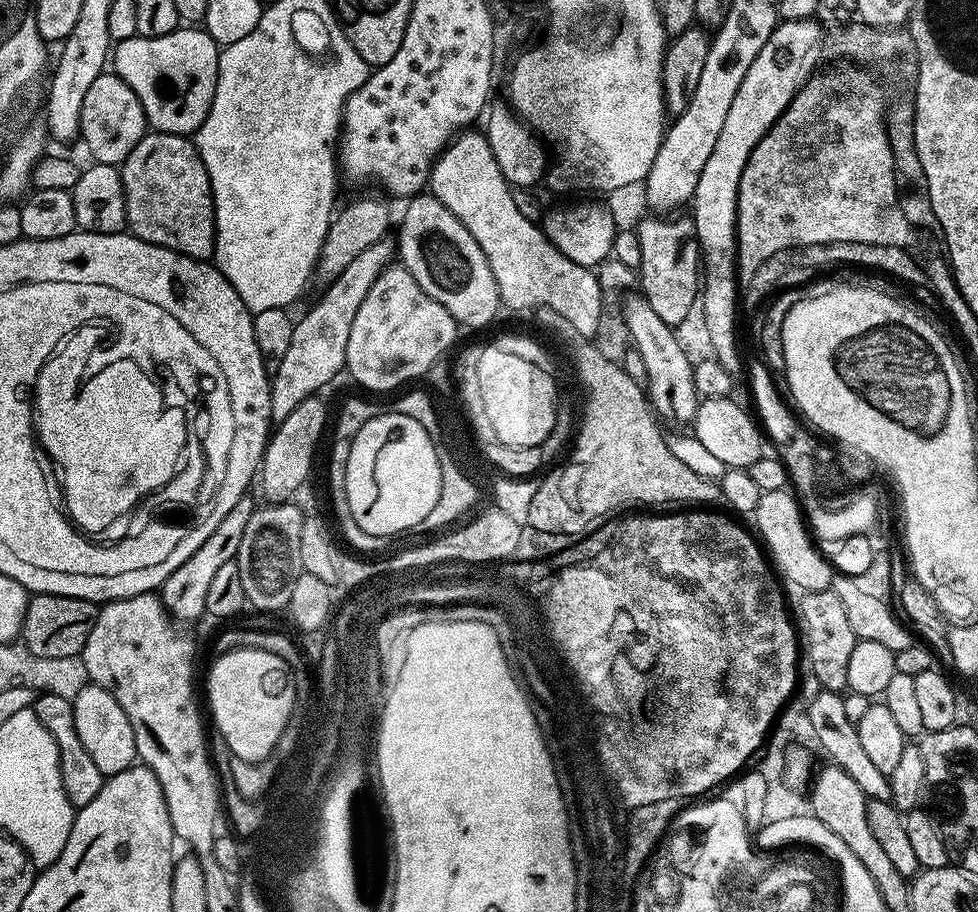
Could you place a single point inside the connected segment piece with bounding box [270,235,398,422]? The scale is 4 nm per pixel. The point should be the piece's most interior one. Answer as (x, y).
(316, 352)

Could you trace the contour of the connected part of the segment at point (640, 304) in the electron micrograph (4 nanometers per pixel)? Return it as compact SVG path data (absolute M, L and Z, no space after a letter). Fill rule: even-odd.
M642 294L635 295L629 298L622 321L633 347L636 346L636 354L646 365L649 401L661 419L664 417L672 422L691 423L700 401L693 380L694 365L680 347L673 327L659 318Z

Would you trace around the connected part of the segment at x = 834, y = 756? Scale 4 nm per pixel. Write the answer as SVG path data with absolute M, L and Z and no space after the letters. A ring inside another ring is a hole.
M816 692L813 701L806 705L806 713L809 725L813 727L813 737L815 742L820 743L820 748L829 757L831 763L837 764L850 778L854 778L854 783L862 789L862 794L869 800L892 799L892 787L888 781L889 773L878 770L874 766L871 758L866 758L866 749L862 747L862 741L858 738L856 724L846 718L846 706L844 696L838 692Z

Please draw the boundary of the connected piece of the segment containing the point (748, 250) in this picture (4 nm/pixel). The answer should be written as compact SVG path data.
M852 67L836 68L833 72L817 71L809 76L808 81L798 90L796 97L790 101L783 114L774 122L774 126L770 126L770 130L762 138L764 144L772 144L772 140L784 140L784 144L792 144L792 148L754 146L746 170L742 170L742 182L738 186L738 210L736 211L736 246L738 249L736 267L738 276L753 276L754 270L758 270L760 263L766 262L768 252L776 252L776 248L784 248L784 244L812 244L812 240L852 240L852 236L860 236L860 240L876 240L877 246L888 246L888 236L884 236L884 232L888 232L888 228L896 228L896 224L900 224L900 228L913 228L911 222L902 214L900 200L897 197L892 197L891 190L883 188L880 184L866 189L865 197L858 197L856 204L848 197L848 172L860 172L860 176L864 180L892 180L897 179L898 176L886 127L886 108L880 105L880 100L876 100L876 92L872 92L872 88L868 88L868 84L864 84L864 80L860 80L860 70L857 67Z

